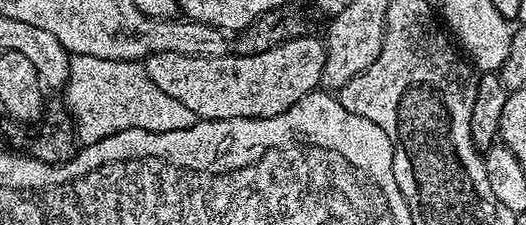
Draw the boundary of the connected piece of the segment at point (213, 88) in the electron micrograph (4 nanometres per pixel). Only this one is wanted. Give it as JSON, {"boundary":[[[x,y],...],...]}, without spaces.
{"boundary":[[[314,35],[297,37],[291,41],[280,43],[268,51],[260,51],[260,55],[239,57],[198,57],[176,55],[175,52],[157,52],[145,58],[146,74],[160,91],[184,104],[192,115],[204,121],[227,121],[228,119],[252,119],[253,117],[271,117],[288,111],[310,93],[315,92],[321,83],[321,72],[324,71],[326,46]]]}

